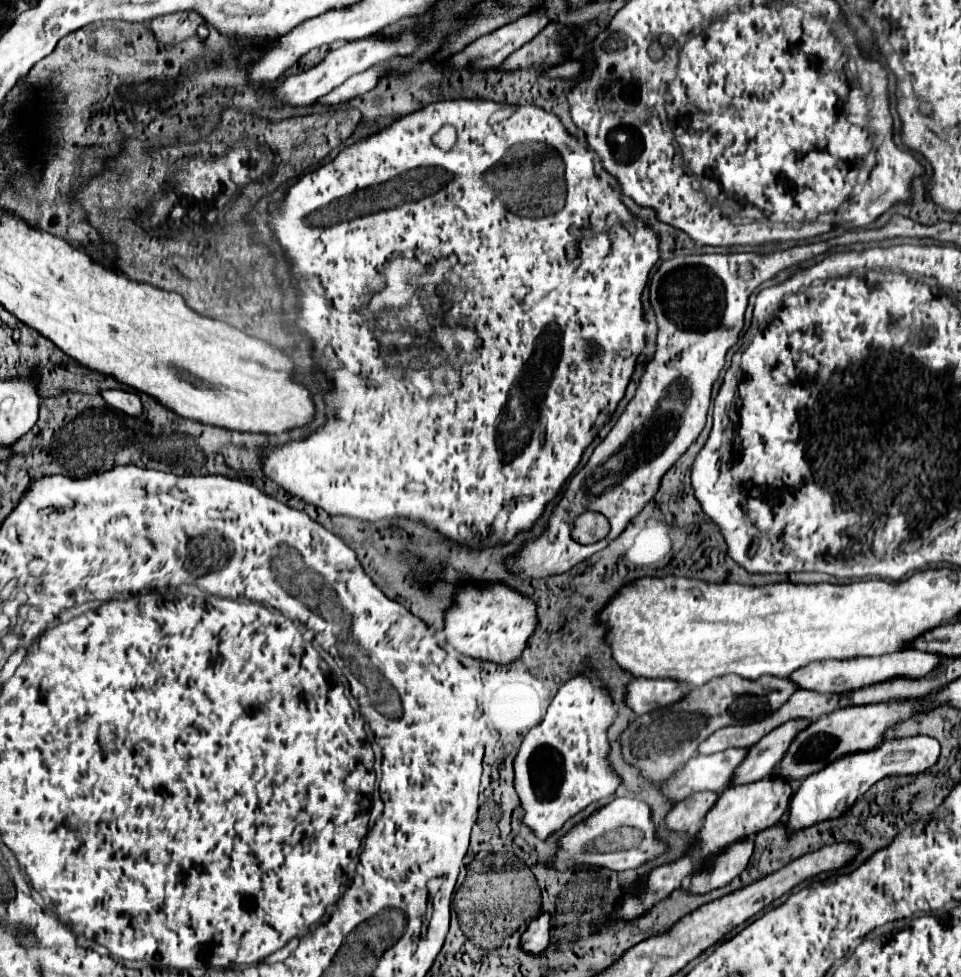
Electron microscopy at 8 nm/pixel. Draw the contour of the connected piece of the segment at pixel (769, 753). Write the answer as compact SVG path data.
M790 720L754 744L744 762L738 766L734 784L748 784L766 778L768 772L772 772L772 766L776 768L776 764L784 758L784 752L788 752L788 744L792 744L792 740L808 728L808 724L812 724L812 720Z

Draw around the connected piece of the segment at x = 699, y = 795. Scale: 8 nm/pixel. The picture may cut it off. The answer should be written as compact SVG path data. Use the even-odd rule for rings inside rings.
M694 792L668 812L666 816L668 828L678 834L684 832L696 834L700 830L700 824L704 822L706 812L712 810L712 804L716 804L716 800L718 800L716 792Z

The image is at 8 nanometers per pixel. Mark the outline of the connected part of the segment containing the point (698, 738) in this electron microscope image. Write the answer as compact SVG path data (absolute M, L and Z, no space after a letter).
M734 674L714 678L708 684L690 690L684 700L672 704L670 708L654 710L648 716L638 716L636 722L630 724L622 734L624 758L652 780L664 780L678 766L696 756L700 742L704 742L712 732L732 724L752 724L756 720L764 720L768 714L786 704L796 690L796 684L792 684L788 678L782 680L762 676L758 680L746 680Z

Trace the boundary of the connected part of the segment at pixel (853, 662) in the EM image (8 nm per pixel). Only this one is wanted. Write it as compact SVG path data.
M902 650L902 652L884 654L884 656L858 656L848 660L822 660L822 662L812 662L812 664L806 664L804 668L798 668L796 672L790 674L790 680L794 680L800 688L808 688L816 692L850 692L850 690L858 690L876 682L898 678L898 676L920 678L928 674L932 668L936 668L942 660L944 658L932 656L920 650Z

